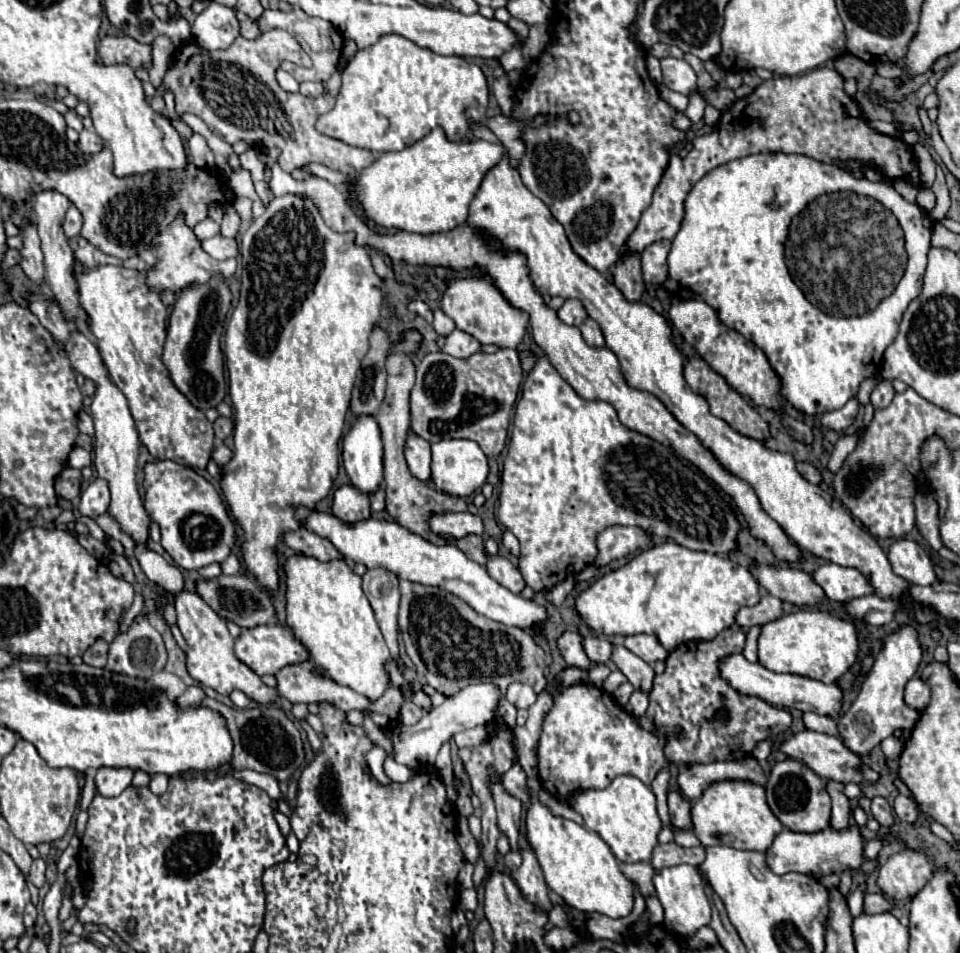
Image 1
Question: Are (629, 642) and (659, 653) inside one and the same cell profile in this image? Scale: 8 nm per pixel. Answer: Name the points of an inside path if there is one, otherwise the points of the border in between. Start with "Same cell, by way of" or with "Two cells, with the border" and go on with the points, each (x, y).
Same cell, by way of (642, 652)

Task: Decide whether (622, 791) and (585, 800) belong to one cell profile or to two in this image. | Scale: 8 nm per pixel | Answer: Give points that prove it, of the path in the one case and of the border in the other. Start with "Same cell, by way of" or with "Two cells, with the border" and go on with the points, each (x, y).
Same cell, by way of (618, 803), (591, 796)

